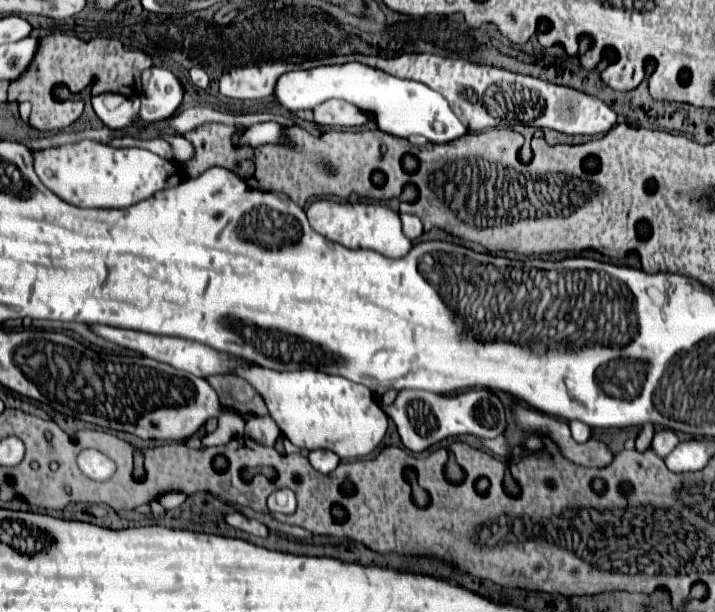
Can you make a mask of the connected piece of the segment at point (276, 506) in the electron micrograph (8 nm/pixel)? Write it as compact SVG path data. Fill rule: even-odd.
M283 488L283 490L277 490L269 496L267 500L267 506L271 512L281 512L281 514L293 514L295 508L297 508L297 502L295 502L295 494L289 490L289 488Z

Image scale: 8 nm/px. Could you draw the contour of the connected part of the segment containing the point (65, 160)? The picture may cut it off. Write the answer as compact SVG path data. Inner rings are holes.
M81 140L45 150L33 150L33 168L39 180L65 202L79 208L129 208L169 182L169 162L141 148L113 148L95 140Z

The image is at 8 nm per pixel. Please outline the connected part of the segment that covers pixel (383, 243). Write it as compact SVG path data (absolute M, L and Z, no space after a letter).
M323 198L311 202L311 206L307 208L307 218L315 232L347 248L371 248L381 254L387 254L389 258L401 258L413 246L413 242L407 240L407 236L403 234L399 212L383 204L371 204L371 202L353 204L353 202L337 202Z

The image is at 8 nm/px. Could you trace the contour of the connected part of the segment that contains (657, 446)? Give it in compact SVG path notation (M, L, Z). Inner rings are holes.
M659 430L651 442L651 448L655 450L655 454L659 454L659 458L667 458L667 454L679 444L679 438L675 432L671 430Z

